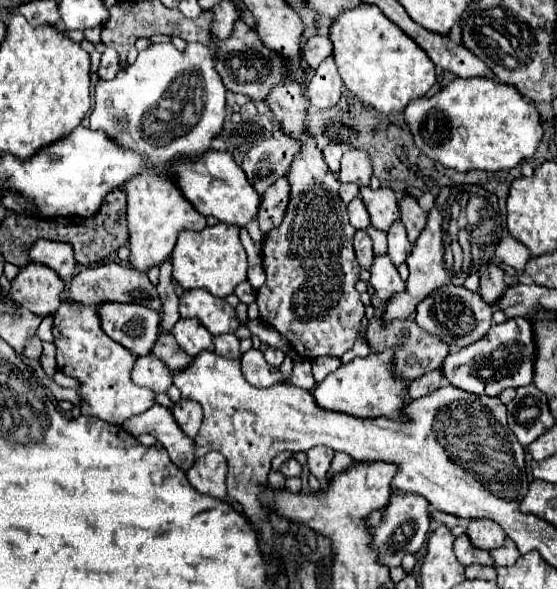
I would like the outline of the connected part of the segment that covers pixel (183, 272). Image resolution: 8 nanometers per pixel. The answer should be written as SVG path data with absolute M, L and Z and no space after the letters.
M217 223L205 227L203 231L183 229L179 233L177 245L173 249L173 279L183 289L207 289L215 297L225 297L235 291L235 287L247 279L247 255L239 239L239 225Z

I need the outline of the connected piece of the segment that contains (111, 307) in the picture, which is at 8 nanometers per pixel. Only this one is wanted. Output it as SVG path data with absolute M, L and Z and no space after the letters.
M105 301L97 305L103 331L135 355L147 355L159 335L159 313L135 305Z

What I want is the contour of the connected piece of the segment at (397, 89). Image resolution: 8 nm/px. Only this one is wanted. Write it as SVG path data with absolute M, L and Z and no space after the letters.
M361 3L359 7L341 13L329 29L329 39L333 43L339 75L347 89L381 113L405 111L409 101L423 97L437 81L435 63L427 53L397 29L397 25L391 25L373 5Z

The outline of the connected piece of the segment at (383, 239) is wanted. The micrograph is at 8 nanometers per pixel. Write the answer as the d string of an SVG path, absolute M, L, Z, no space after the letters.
M367 227L367 233L369 233L371 241L373 241L375 253L385 253L387 251L387 235L383 231L375 229L375 227Z

